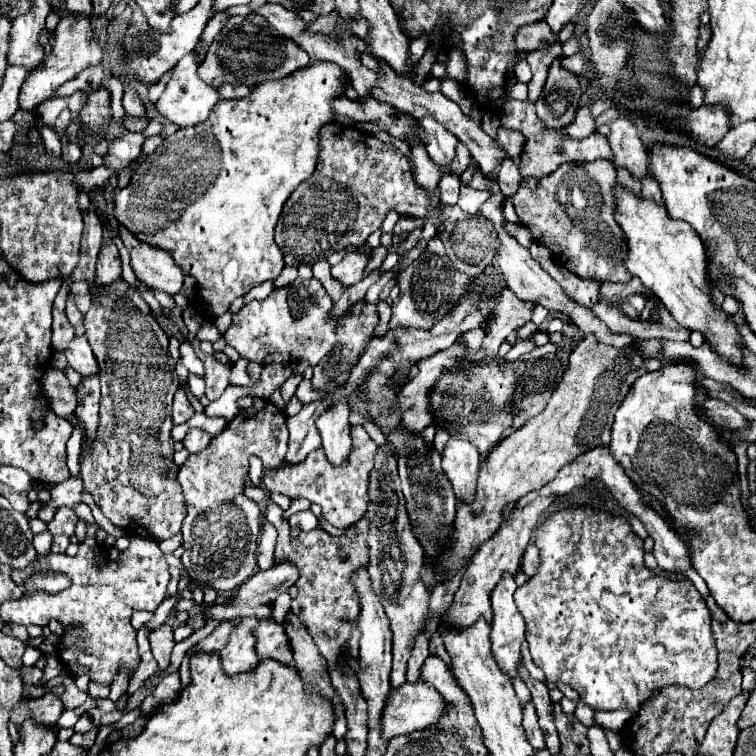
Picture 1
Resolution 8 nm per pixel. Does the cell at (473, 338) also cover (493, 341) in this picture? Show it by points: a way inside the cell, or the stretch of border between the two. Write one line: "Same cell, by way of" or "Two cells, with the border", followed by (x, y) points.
Two cells, with the border (468, 360), (473, 355), (479, 353), (479, 351), (482, 351), (482, 344), (484, 344), (484, 340), (486, 339), (488, 333), (486, 327)

